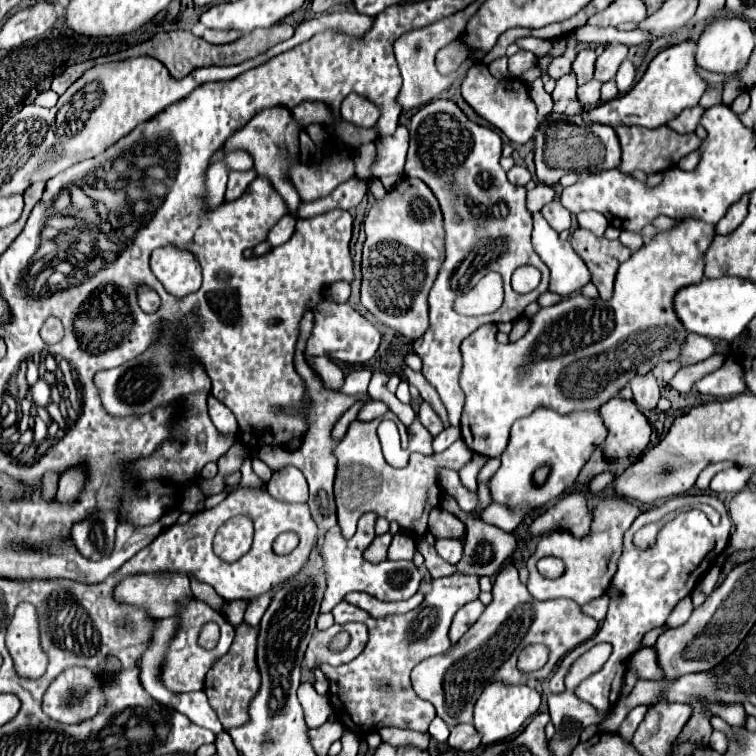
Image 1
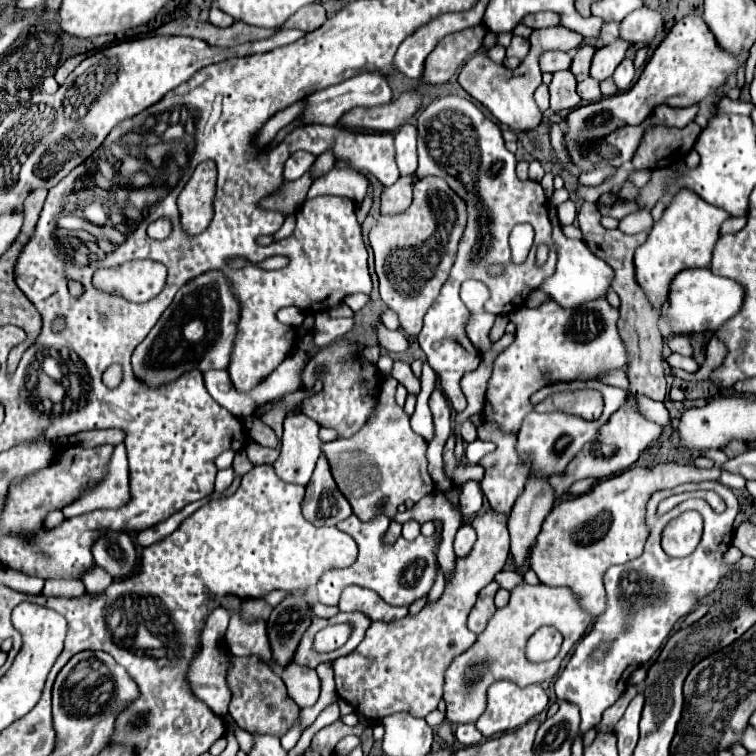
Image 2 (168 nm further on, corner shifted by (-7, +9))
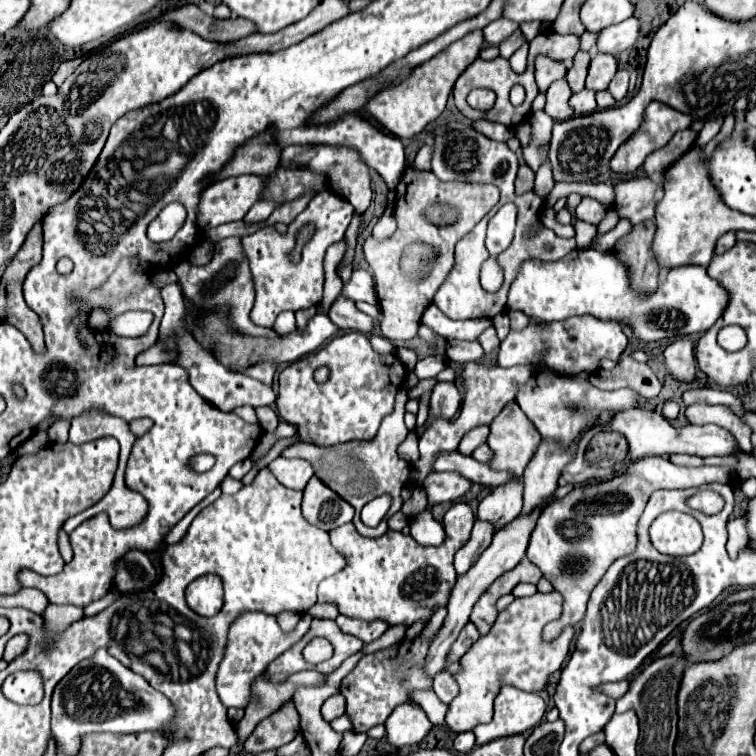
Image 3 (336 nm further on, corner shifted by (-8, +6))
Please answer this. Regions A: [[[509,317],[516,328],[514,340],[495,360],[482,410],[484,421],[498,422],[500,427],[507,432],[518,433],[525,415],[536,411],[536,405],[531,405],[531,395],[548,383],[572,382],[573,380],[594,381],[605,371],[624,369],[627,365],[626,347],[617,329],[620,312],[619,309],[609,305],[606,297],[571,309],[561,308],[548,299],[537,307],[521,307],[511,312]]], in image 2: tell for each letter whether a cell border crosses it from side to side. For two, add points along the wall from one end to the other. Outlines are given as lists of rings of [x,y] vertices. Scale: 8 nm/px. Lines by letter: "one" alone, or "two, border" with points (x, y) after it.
A: one

